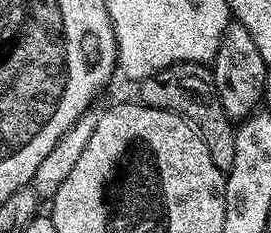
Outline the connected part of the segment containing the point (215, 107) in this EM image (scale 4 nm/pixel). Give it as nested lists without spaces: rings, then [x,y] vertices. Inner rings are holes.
[[[181,61],[178,65],[169,65],[169,73],[161,70],[161,77],[151,75],[140,82],[140,104],[156,109],[169,109],[173,113],[184,115],[200,133],[207,151],[211,151],[211,160],[215,167],[228,171],[235,163],[235,125],[223,111],[221,100],[213,87],[212,72],[204,64],[195,61]]]

